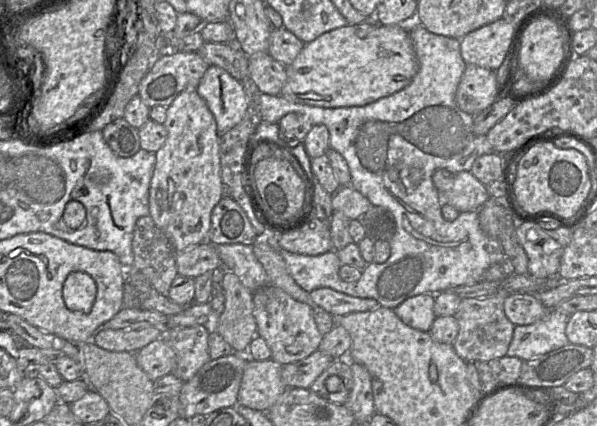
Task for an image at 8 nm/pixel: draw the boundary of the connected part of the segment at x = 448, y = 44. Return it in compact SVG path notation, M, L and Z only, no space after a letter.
M412 20L411 22L403 22L400 25L405 25L405 28L410 32L410 37L412 39L412 43L414 46L415 54L418 61L418 70L412 81L400 91L389 95L387 97L383 97L375 102L369 103L364 106L351 106L351 107L321 107L314 105L305 105L305 104L297 104L291 102L284 98L281 95L270 95L266 93L262 93L260 96L260 119L271 123L278 123L283 116L290 112L296 112L306 116L313 125L323 124L329 130L329 147L339 152L344 159L346 160L350 174L351 174L351 183L350 185L359 191L362 195L364 195L374 206L382 207L384 210L388 210L395 221L395 232L392 238L389 241L390 245L390 256L384 263L367 263L367 265L363 268L361 277L359 280L355 282L346 282L342 280L339 276L339 269L341 266L341 262L337 255L337 251L333 249L325 252L320 255L311 256L311 255L303 255L289 252L279 245L279 233L269 233L265 236L265 242L268 243L273 249L275 249L284 259L286 263L286 267L288 272L294 279L297 285L299 285L302 289L307 292L311 292L317 288L327 287L334 289L335 291L339 291L341 293L345 293L352 297L358 298L372 298L375 299L380 306L387 307L390 309L396 308L399 304L405 301L407 298L412 296L420 295L420 294L433 294L436 295L440 292L448 290L453 287L465 286L465 285L474 285L482 280L482 277L486 270L494 263L500 263L505 257L502 248L499 244L499 241L496 238L488 237L481 229L479 223L479 215L478 210L468 211L468 212L460 212L458 217L453 221L447 221L443 218L441 214L442 200L441 194L434 186L432 181L432 175L437 169L446 169L453 174L457 174L461 171L470 171L473 162L476 158L489 154L496 153L493 151L491 144L488 142L485 135L475 135L472 132L473 125L473 117L463 111L461 111L456 103L455 103L455 94L458 87L458 84L461 80L461 77L466 68L466 63L462 59L460 53L460 40L446 37L443 35L437 35L429 32L418 20Z

